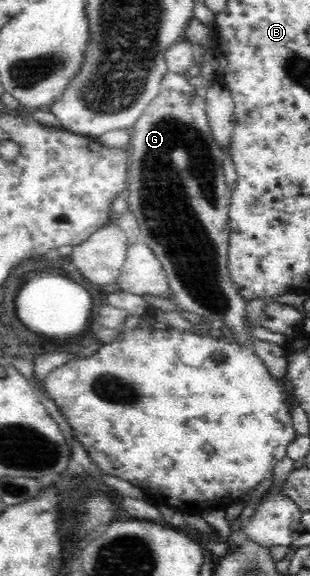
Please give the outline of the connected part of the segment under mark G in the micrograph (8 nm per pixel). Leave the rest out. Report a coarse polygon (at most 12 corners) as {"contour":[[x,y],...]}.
{"contour":[[205,99],[130,131],[125,197],[172,298],[252,346],[228,271],[230,188]]}

